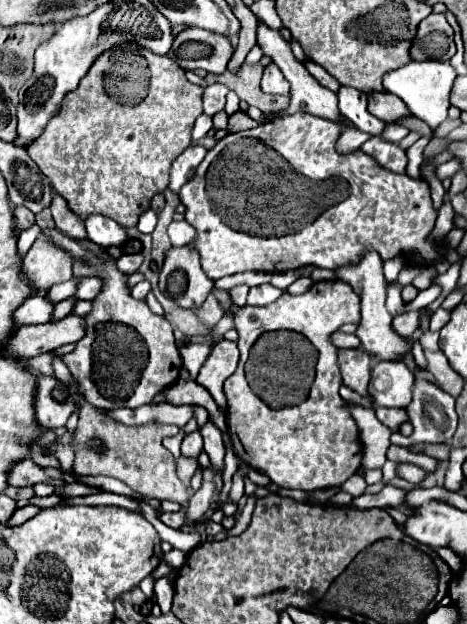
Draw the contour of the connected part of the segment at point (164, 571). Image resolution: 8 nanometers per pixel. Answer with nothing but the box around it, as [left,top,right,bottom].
[152,561,176,588]

